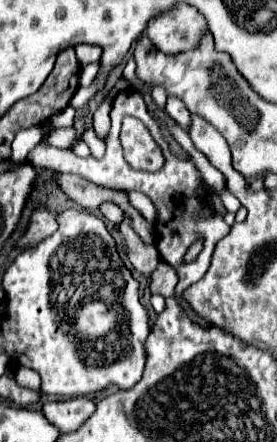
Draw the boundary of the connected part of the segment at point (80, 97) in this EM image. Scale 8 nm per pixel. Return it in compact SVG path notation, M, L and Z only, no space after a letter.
M103 75L103 77L101 77L95 85L91 85L91 87L79 87L79 89L73 93L73 97L71 97L69 105L71 105L73 109L81 109L81 107L85 107L85 105L89 103L89 99L91 99L97 91L101 91L101 89L103 89L105 79L107 79L107 75Z

